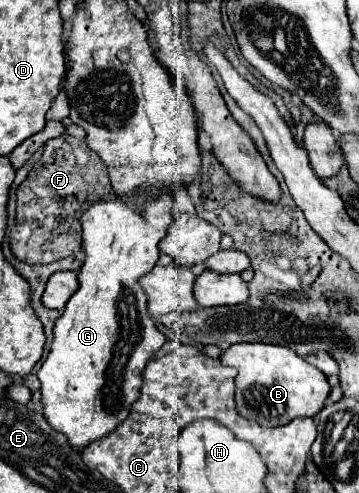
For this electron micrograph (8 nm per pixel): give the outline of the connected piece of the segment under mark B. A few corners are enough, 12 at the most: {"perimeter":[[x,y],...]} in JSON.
{"perimeter":[[235,343],[239,413],[265,427],[315,417],[327,377],[293,349]]}

